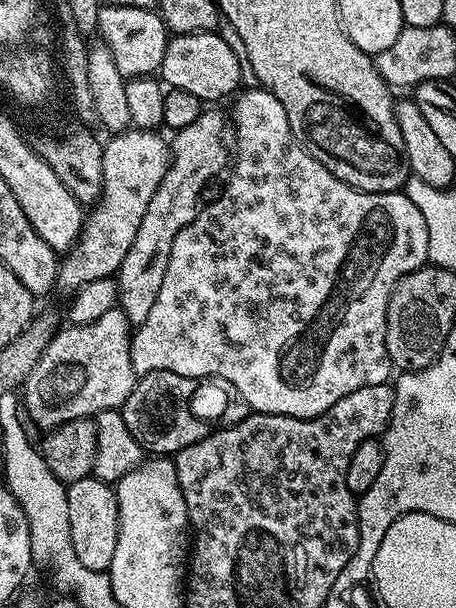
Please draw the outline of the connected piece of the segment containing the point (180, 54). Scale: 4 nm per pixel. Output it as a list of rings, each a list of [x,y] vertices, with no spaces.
[[[216,32],[173,35],[168,41],[166,54],[158,69],[159,79],[168,88],[187,90],[202,102],[220,102],[216,100],[222,99],[223,96],[231,97],[241,87],[239,84],[242,60],[237,49],[232,49],[223,39],[225,37]]]

